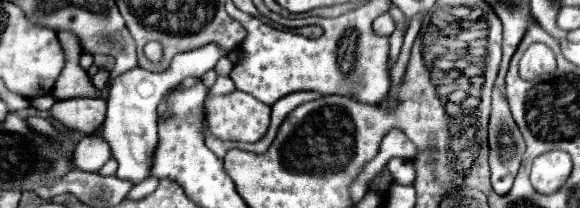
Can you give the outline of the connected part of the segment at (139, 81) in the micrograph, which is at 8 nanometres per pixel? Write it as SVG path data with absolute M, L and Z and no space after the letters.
M206 44L184 54L176 54L170 68L166 72L150 72L142 68L132 68L116 76L110 84L108 98L108 114L102 128L102 138L108 140L112 148L112 156L118 162L116 176L120 180L128 180L132 184L140 184L150 178L150 168L154 160L154 150L158 144L158 116L156 106L166 96L168 90L176 88L184 78L194 76L202 78L208 70L216 66L216 62L226 56L226 52L218 44Z

